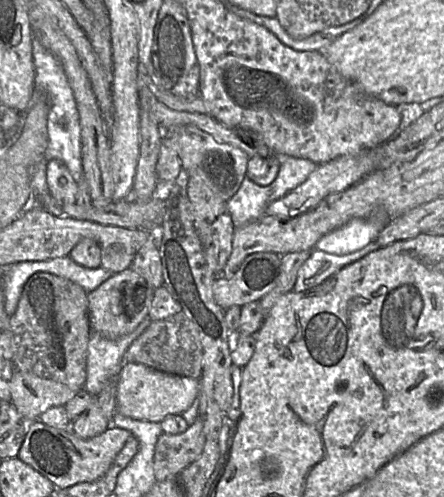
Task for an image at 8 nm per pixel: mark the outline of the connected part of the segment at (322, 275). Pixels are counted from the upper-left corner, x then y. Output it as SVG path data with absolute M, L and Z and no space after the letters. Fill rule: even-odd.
M373 241L362 249L346 255L334 255L313 249L309 258L298 271L293 290L296 292L310 290L323 283L343 267L360 260L379 248L380 245Z

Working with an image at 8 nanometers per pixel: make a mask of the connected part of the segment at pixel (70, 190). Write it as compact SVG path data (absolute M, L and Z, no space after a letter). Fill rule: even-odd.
M47 161L47 184L50 195L60 205L76 203L78 183L62 161Z

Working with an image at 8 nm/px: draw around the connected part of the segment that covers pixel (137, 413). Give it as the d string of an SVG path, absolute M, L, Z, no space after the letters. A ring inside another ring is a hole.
M126 363L118 378L116 411L132 419L161 423L167 416L181 415L189 409L199 393L199 379L164 373L141 363Z

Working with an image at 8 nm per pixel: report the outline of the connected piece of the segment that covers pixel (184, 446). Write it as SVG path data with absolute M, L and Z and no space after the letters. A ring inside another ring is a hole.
M200 417L183 433L163 432L154 449L156 481L177 480L178 475L201 456L205 442L206 434Z

